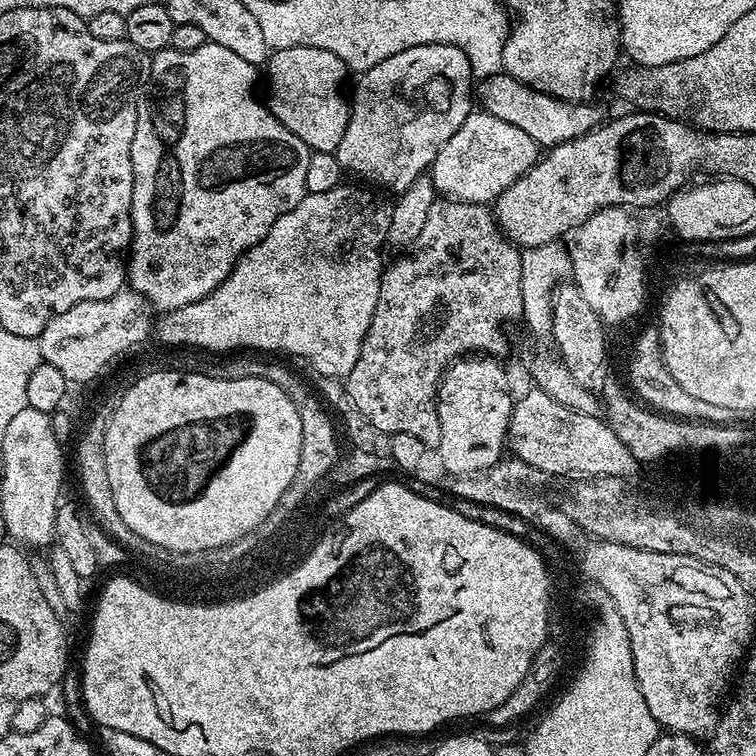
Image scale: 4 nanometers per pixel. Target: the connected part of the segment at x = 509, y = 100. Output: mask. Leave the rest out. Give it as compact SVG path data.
M503 70L479 81L478 104L494 118L502 118L502 122L510 122L510 126L518 126L518 130L530 134L530 138L534 138L534 142L544 150L558 146L562 142L570 142L574 138L582 138L606 120L606 115L604 116L603 110L596 102L559 100L518 82Z

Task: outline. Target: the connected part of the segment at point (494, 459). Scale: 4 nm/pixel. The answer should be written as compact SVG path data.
M472 354L467 358L457 359L448 367L436 390L436 413L438 426L442 430L442 438L438 445L440 464L448 471L449 477L474 476L489 471L502 460L506 452L508 423L512 417L514 395L508 389L508 380L504 377L504 368L496 358L485 358L480 354Z

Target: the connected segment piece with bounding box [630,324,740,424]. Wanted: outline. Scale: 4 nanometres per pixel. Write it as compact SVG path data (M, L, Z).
M652 324L646 327L638 336L634 352L630 360L630 382L636 390L635 395L650 408L665 415L679 419L703 420L705 423L724 424L733 423L739 419L740 413L730 407L711 405L688 394L678 380L674 378L664 360L664 351L661 346L659 325Z

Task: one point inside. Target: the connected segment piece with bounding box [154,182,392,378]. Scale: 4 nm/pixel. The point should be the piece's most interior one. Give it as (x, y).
(310, 288)

